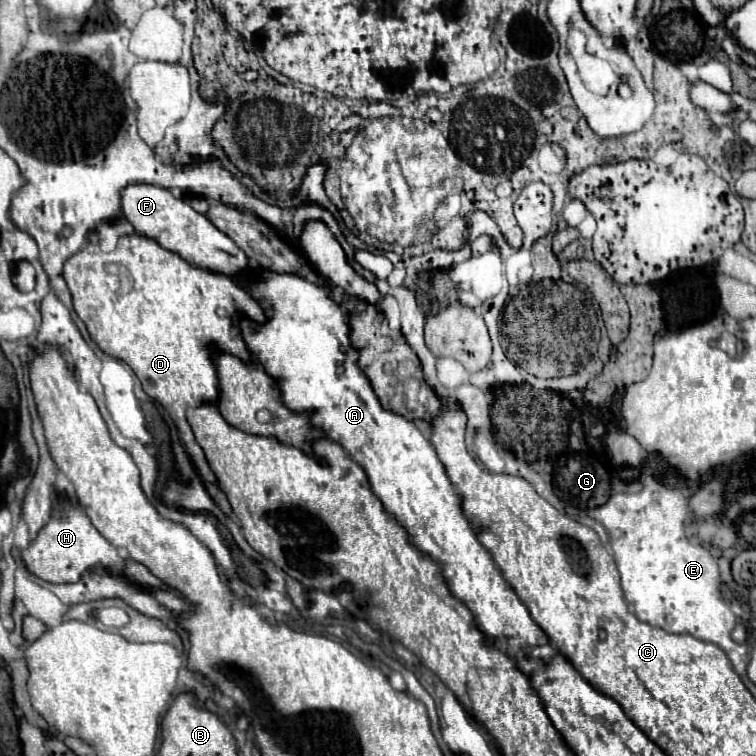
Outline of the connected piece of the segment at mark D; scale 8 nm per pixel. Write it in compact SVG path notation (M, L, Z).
M138 234L120 238L114 252L102 252L94 242L86 244L64 264L64 280L72 292L74 310L86 324L92 340L100 346L102 352L120 358L136 372L144 392L160 402L172 416L200 476L206 482L216 482L216 476L210 470L202 448L196 444L190 424L186 422L186 410L196 408L198 404L212 404L220 396L216 366L212 362L212 348L220 354L238 356L246 364L252 360L240 336L240 320L242 316L246 316L258 324L264 324L266 314L260 304L236 280L196 268L182 260L176 252L162 248L156 240Z

